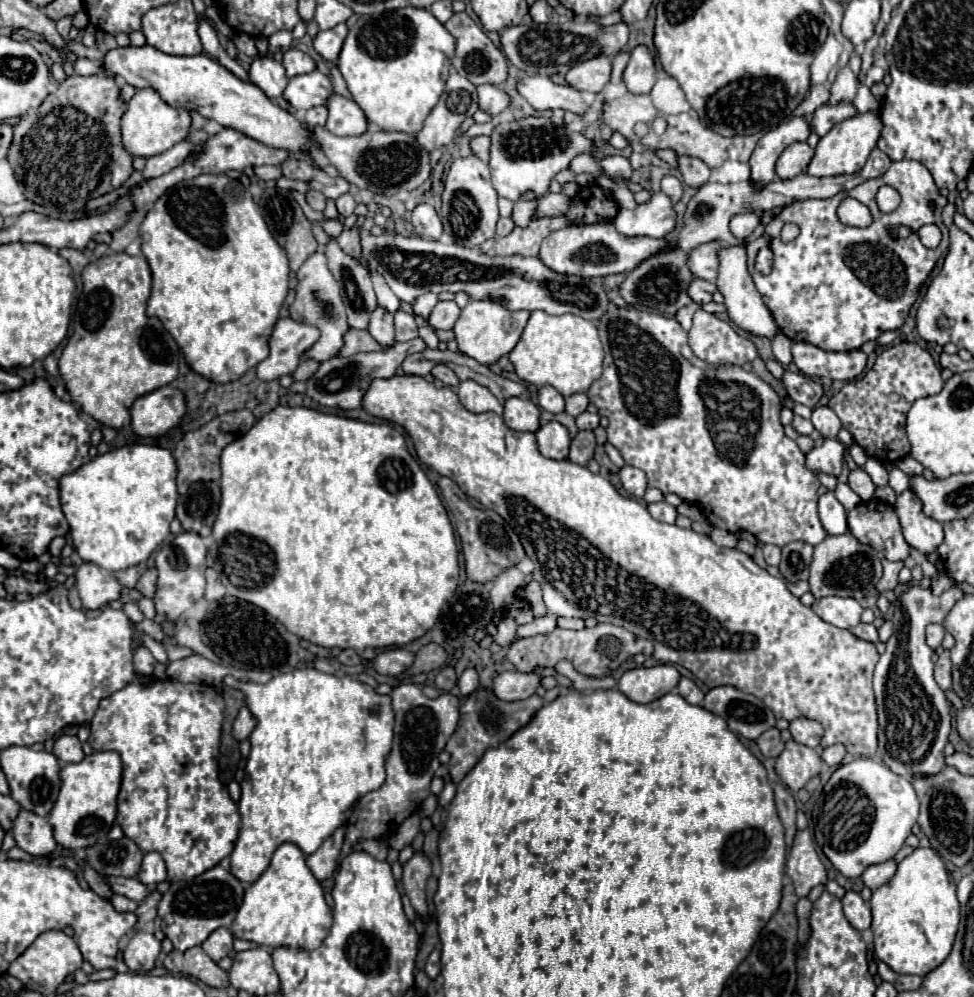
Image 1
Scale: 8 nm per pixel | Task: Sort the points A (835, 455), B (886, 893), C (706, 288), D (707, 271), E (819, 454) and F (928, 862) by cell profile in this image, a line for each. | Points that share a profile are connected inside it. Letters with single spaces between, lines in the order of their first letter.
A E
B F
C
D

